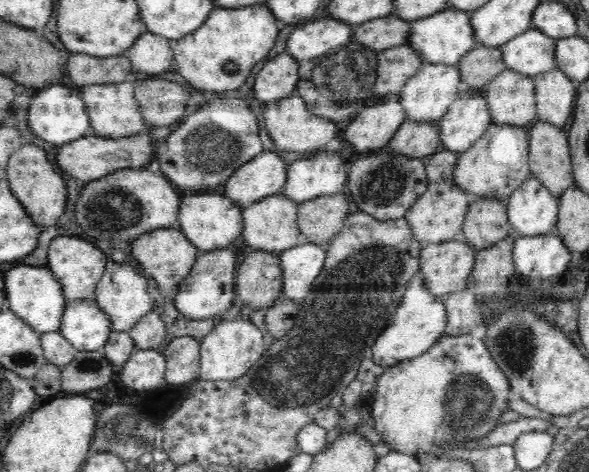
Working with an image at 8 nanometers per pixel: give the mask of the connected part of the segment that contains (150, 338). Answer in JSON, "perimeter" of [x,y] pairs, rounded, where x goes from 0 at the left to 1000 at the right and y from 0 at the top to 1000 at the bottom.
{"perimeter":[[[258,657],[244,667],[221,699],[221,712],[234,739],[265,739],[278,720],[284,699],[272,667]]]}

